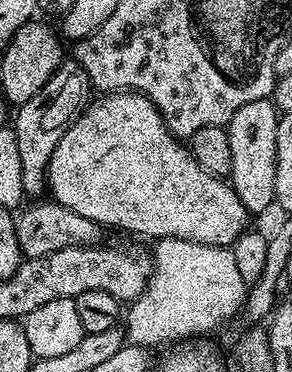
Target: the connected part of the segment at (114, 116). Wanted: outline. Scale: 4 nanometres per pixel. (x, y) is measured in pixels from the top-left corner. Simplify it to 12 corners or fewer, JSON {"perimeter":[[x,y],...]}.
{"perimeter":[[140,92],[93,99],[50,158],[105,229],[231,246],[250,213]]}

